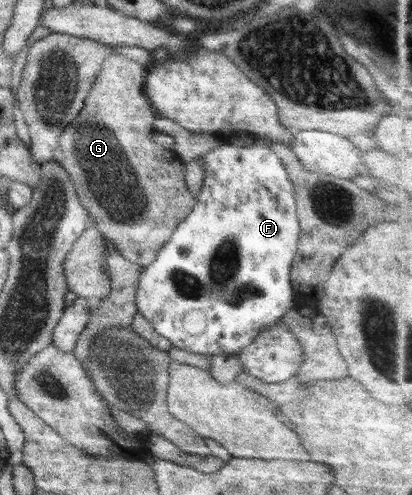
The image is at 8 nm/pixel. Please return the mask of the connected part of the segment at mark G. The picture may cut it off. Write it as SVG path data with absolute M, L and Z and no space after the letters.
M115 52L107 56L94 76L81 114L71 120L59 135L63 151L61 167L69 173L80 205L94 221L97 229L115 245L115 249L141 268L151 265L158 251L169 241L174 229L193 210L196 197L185 183L183 160L175 150L159 146L154 141L158 131L153 121L159 117L144 93L147 69L131 58Z

